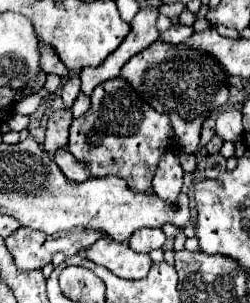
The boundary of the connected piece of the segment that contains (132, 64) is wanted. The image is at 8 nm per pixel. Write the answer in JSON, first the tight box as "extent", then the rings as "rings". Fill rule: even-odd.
{"extent":[120,40,228,154],"rings":[[[156,40],[146,50],[128,60],[128,64],[120,70],[122,80],[126,80],[156,112],[162,112],[170,118],[174,134],[178,136],[178,144],[184,154],[194,154],[200,142],[202,122],[218,108],[228,102],[228,74],[218,68],[218,64],[196,50],[188,50],[184,46],[172,46]]]}

